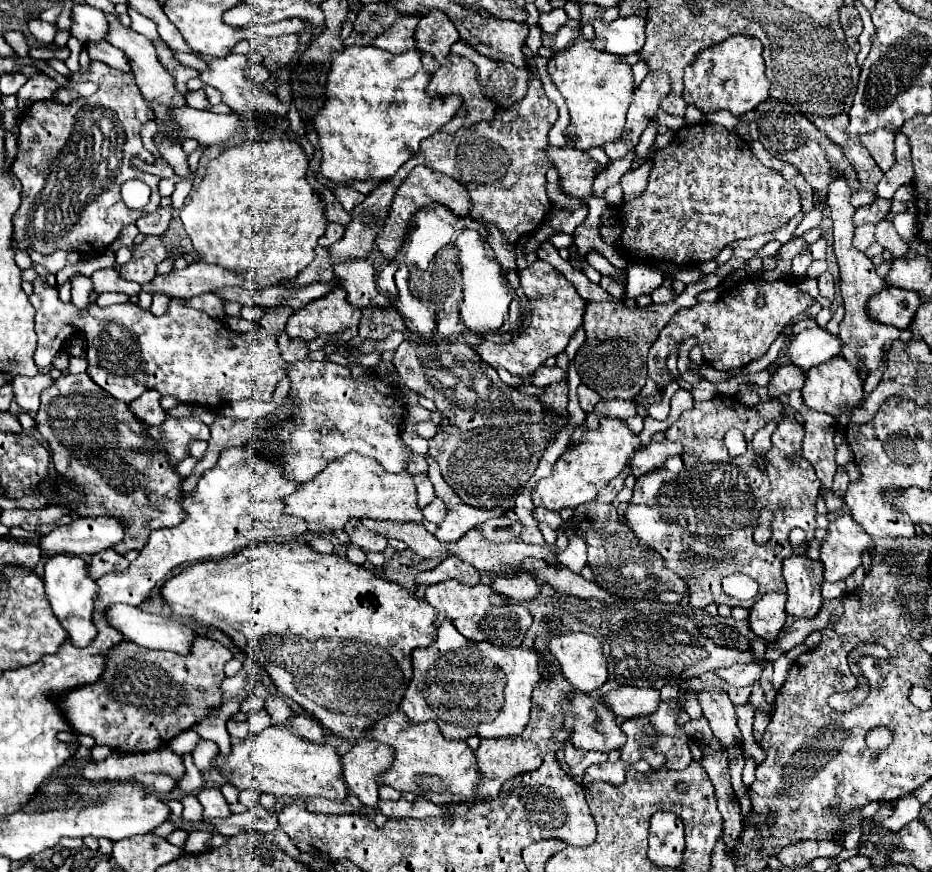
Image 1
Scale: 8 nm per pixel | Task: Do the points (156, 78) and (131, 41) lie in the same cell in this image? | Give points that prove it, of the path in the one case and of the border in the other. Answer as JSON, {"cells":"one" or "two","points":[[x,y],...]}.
{"cells":"one","points":[[143,60]]}

